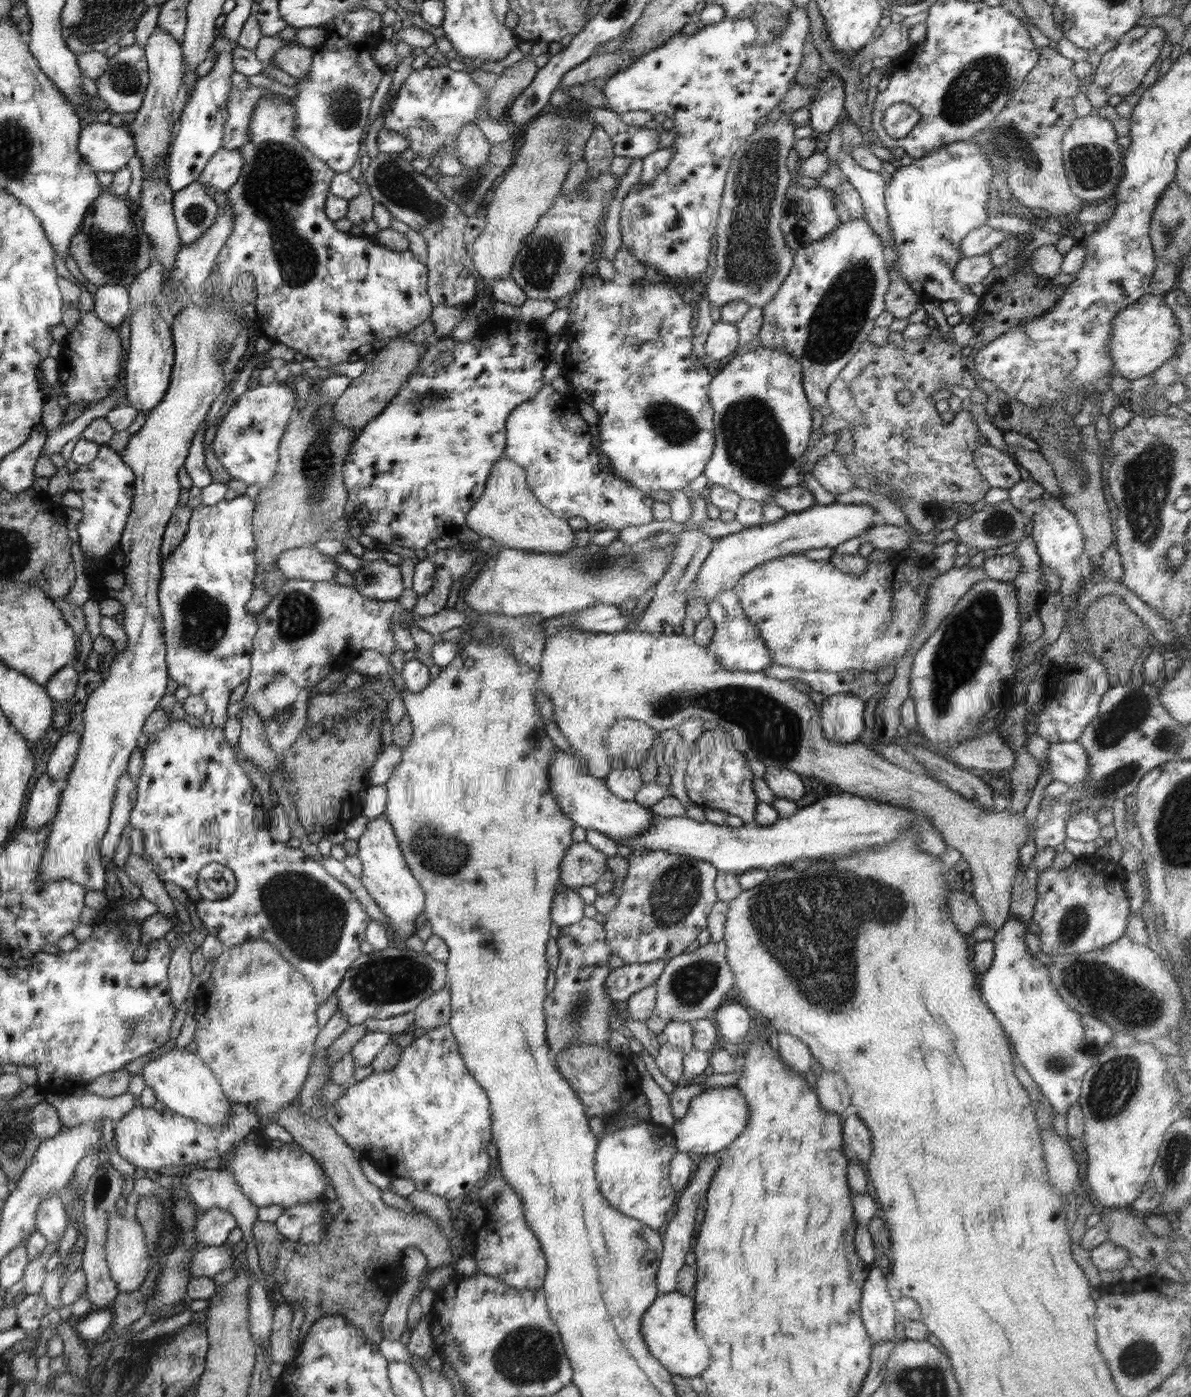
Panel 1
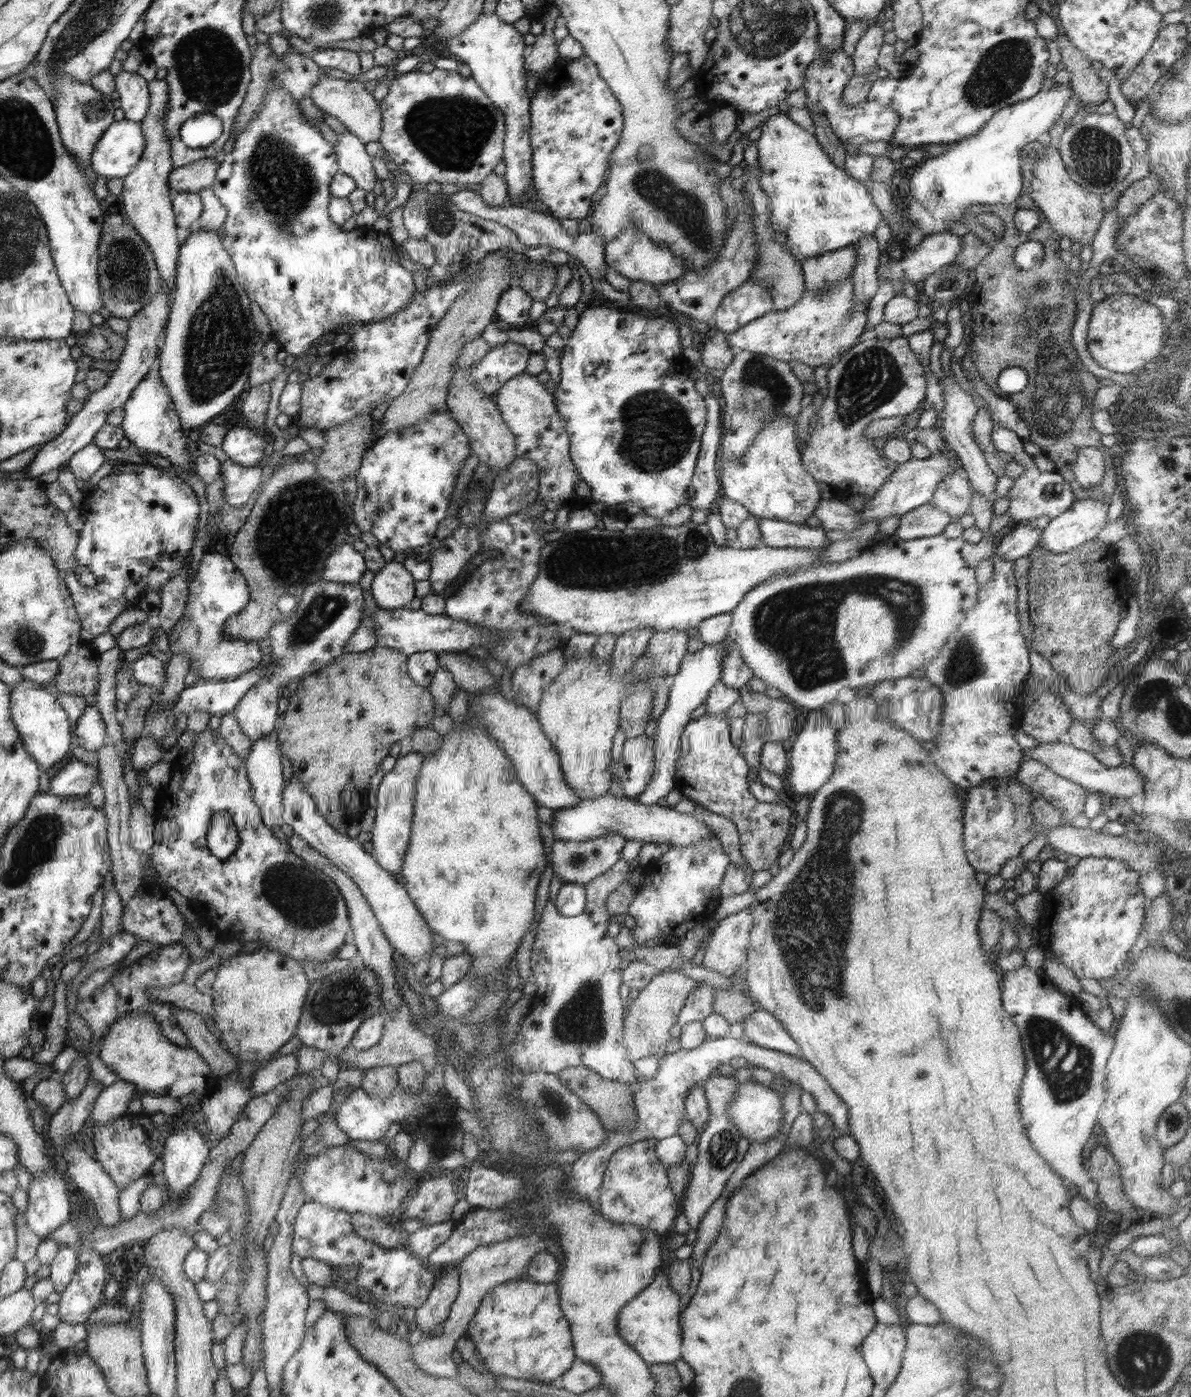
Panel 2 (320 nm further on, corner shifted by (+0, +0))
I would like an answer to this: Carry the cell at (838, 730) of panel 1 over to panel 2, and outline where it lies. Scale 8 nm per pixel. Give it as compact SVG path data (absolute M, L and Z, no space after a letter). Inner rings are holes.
M815 709L808 712L807 720L802 731L790 746L790 751L788 751L788 774L783 777L791 792L802 794L802 796L816 792L828 783L835 770L834 763L838 752L838 744L836 744L837 730L828 723L829 718L825 715L824 710Z

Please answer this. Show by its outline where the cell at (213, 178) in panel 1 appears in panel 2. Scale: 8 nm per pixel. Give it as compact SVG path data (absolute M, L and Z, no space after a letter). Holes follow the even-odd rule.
M215 157L200 159L198 163L175 168L171 174L170 186L172 193L200 193L211 188L216 180L220 163Z

